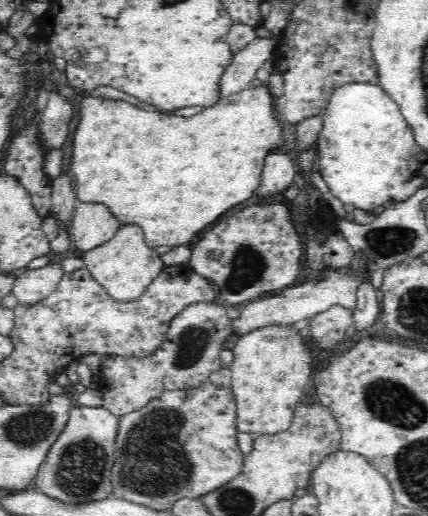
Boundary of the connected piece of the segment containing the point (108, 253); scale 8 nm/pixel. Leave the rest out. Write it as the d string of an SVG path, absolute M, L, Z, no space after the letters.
M133 222L120 223L108 241L81 251L81 258L93 279L100 282L113 298L123 301L136 297L151 279L157 278L158 271L165 266L155 248L150 247L144 239L143 230Z

